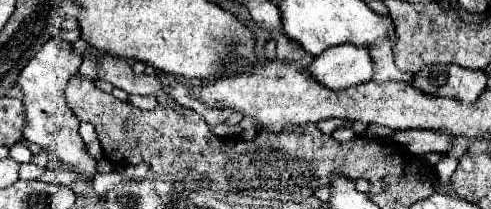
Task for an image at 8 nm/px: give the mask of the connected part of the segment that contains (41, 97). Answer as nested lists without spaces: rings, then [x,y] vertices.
[[[60,36],[48,40],[38,54],[24,66],[24,70],[20,72],[18,84],[24,90],[24,106],[26,106],[26,126],[24,126],[24,138],[28,142],[34,142],[42,148],[46,148],[48,152],[56,154],[64,164],[68,164],[74,172],[78,172],[78,176],[86,182],[92,182],[94,174],[96,174],[96,160],[90,156],[90,152],[86,150],[80,134],[78,134],[78,126],[80,120],[68,110],[66,102],[64,102],[64,86],[68,82],[68,78],[78,72],[82,64],[82,56],[78,56],[72,48],[70,42],[62,40]]]

